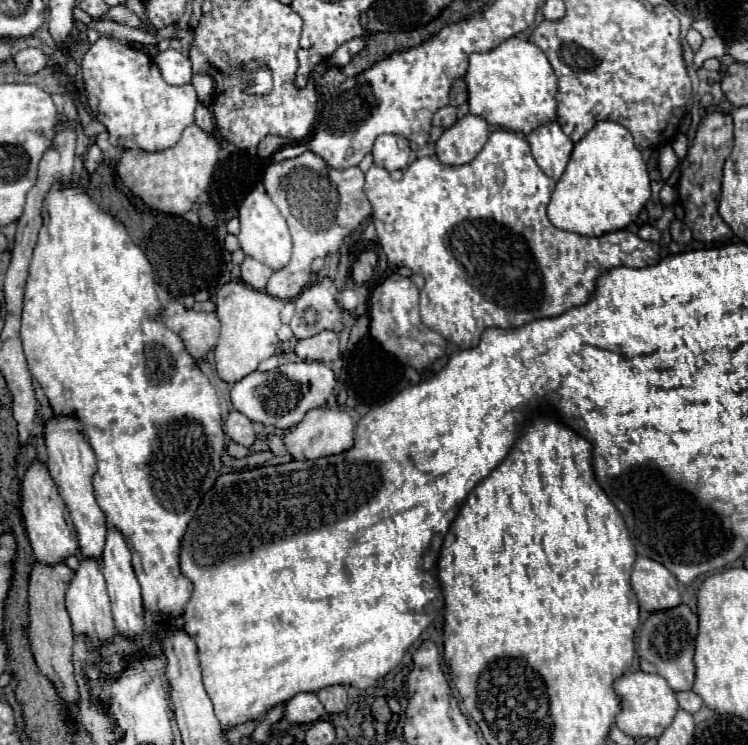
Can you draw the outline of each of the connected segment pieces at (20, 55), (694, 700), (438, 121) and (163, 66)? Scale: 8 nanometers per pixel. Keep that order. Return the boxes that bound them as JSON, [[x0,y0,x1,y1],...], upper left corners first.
[[15,48,47,74],[675,690,703,714],[433,104,457,130],[153,50,191,84]]

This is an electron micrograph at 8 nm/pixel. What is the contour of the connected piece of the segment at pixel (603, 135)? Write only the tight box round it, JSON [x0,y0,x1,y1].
[547,120,651,236]

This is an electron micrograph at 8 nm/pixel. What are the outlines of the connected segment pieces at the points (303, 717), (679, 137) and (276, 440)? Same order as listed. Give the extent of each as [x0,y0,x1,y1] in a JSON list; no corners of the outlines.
[[285,692,325,724],[672,133,688,162],[267,436,287,456]]

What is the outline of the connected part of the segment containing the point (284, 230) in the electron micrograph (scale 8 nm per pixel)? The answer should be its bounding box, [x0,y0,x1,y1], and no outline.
[238,183,291,270]

